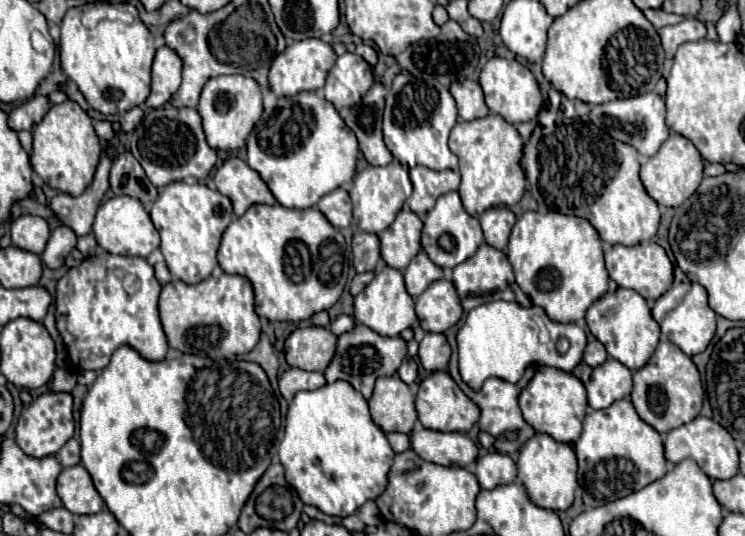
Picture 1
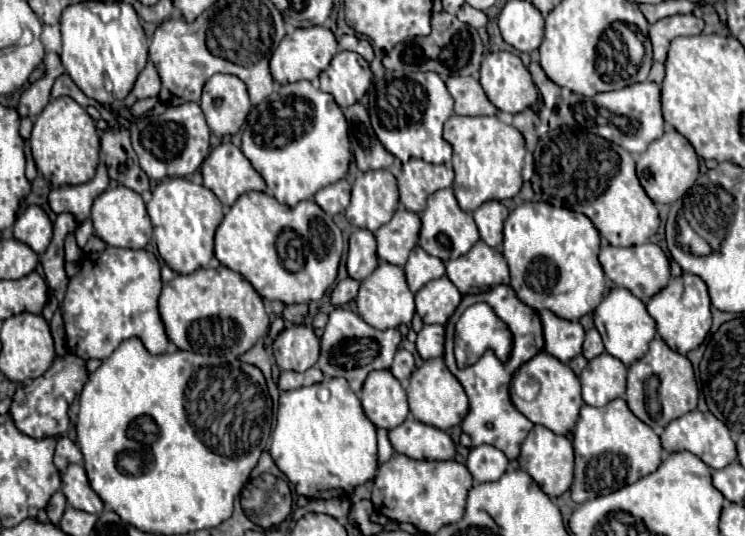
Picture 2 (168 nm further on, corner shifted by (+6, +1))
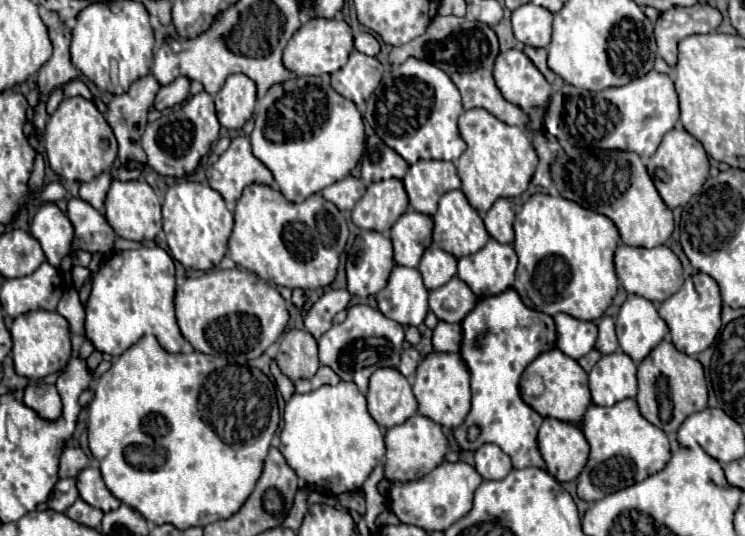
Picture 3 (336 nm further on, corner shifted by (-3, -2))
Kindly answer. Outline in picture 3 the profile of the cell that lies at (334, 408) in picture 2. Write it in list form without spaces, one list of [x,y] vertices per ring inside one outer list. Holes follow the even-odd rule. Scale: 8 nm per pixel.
[[[339,381],[337,385],[323,385],[317,391],[311,393],[295,393],[283,413],[285,425],[281,431],[281,445],[279,451],[287,457],[287,463],[297,473],[299,479],[303,479],[311,489],[317,489],[327,495],[339,495],[345,491],[359,491],[365,479],[371,475],[371,471],[383,461],[385,443],[383,433],[375,419],[367,411],[365,395],[359,393],[355,383]]]

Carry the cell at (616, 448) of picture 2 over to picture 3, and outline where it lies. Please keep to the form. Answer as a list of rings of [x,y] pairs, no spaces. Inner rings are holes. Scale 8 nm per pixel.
[[[623,399],[613,407],[591,405],[583,417],[583,433],[591,445],[591,453],[585,469],[575,481],[579,499],[589,503],[631,487],[635,481],[647,479],[663,469],[671,457],[667,435],[639,413],[635,399]]]

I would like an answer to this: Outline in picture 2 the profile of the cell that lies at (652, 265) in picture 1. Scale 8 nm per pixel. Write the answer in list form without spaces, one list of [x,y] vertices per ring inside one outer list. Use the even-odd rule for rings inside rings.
[[[648,242],[642,246],[630,246],[630,248],[614,248],[604,246],[600,250],[600,264],[604,268],[604,274],[616,284],[628,288],[634,296],[638,296],[642,302],[648,302],[658,290],[662,290],[670,280],[670,262],[666,254],[660,250],[660,246]]]

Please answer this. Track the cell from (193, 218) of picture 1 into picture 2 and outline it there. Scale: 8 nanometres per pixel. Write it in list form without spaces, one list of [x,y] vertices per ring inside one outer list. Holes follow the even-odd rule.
[[[164,178],[154,188],[146,208],[154,226],[158,252],[176,274],[192,274],[200,268],[208,268],[214,256],[214,232],[224,216],[222,204],[212,190],[186,178]]]

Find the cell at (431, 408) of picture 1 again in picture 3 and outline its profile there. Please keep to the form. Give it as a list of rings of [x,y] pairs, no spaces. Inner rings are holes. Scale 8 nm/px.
[[[429,353],[417,367],[413,393],[419,401],[419,411],[433,419],[435,423],[455,429],[467,417],[467,409],[471,409],[471,389],[469,389],[469,369],[459,353]]]

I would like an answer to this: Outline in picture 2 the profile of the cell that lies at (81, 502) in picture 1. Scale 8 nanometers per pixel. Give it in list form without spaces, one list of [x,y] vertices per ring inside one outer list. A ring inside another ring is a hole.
[[[70,464],[62,474],[62,494],[66,496],[66,502],[76,510],[90,514],[100,514],[104,510],[104,502],[90,488],[82,464]]]

